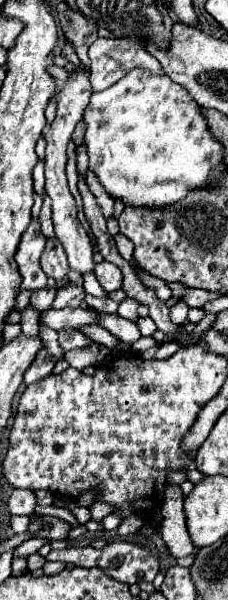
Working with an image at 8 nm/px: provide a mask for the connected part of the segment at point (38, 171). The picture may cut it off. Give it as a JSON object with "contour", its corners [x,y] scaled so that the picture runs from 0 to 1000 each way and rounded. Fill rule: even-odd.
{"contour":[[[189,267],[162,270],[162,277],[145,280],[145,303],[154,303],[154,320],[171,327],[197,327],[197,317],[189,317]]]}

